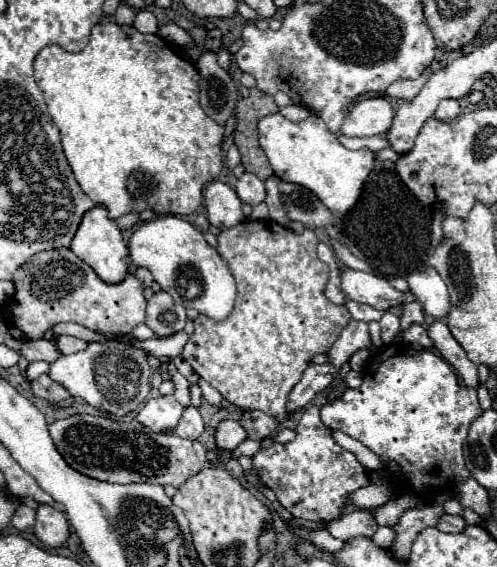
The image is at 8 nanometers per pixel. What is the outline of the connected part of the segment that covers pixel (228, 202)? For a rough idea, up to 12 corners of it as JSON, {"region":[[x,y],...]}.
{"region":[[220,180],[204,188],[212,226],[244,220],[238,194]]}

